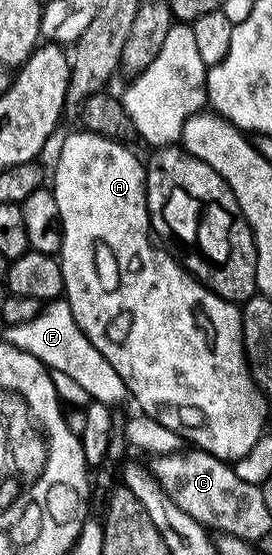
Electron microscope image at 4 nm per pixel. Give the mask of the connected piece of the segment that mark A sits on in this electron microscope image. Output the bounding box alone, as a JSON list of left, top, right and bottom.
[50,129,252,449]

